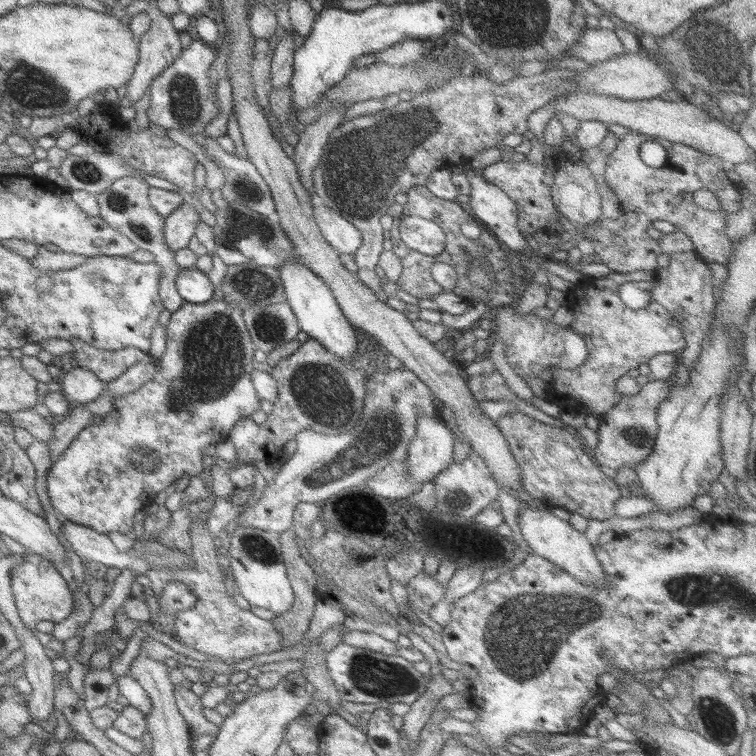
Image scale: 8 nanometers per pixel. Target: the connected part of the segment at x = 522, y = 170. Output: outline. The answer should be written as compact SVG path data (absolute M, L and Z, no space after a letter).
M527 159L516 163L499 161L491 166L486 166L483 170L476 170L476 174L488 183L500 188L517 205L519 211L518 227L524 238L526 238L527 233L532 235L537 230L549 228L551 221L559 222L560 214L554 207L551 195L555 172L544 162L535 164Z

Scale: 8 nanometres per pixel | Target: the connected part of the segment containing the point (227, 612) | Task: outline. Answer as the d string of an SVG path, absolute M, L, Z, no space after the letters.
M206 518L191 520L190 537L191 552L189 553L196 565L189 568L150 568L146 576L150 579L150 590L158 597L164 586L170 582L182 582L196 594L196 605L175 613L176 639L190 649L212 656L218 661L244 661L253 656L269 654L281 648L281 637L272 624L265 619L258 618L252 612L238 606L233 597L226 593L225 579L217 561L217 554L221 551L214 543L215 536L208 528Z

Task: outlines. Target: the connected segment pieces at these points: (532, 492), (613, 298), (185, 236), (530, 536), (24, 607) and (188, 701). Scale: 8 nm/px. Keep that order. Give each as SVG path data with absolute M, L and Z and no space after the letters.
M522 412L502 416L494 424L508 442L508 448L520 466L520 482L529 499L541 500L548 507L564 508L564 510L580 514L588 520L603 521L614 517L614 502L621 497L618 485L614 479L598 468L599 465L582 450L580 442L576 441L565 429L554 428L554 426L532 419Z
M634 271L629 274L611 272L604 280L594 280L594 292L590 278L582 280L582 286L573 286L567 293L567 304L574 314L574 322L568 326L578 333L588 347L588 358L576 368L552 368L549 393L544 397L555 401L564 412L590 415L600 418L621 398L615 390L616 380L628 374L630 369L646 364L653 356L677 354L686 346L679 319L652 300L648 306L632 310L618 297L618 288L626 282L650 282L656 284L657 271Z
M185 202L165 219L164 240L170 251L186 248L195 231L202 224L198 210L190 208Z
M525 505L518 511L517 521L522 532L522 538L532 549L533 555L541 556L558 565L558 568L582 581L584 585L604 587L606 576L600 560L596 558L595 545L584 536L584 533L574 529L566 520L560 519L550 511L538 510Z
M28 554L22 559L22 563L12 567L10 588L12 588L12 598L14 598L21 624L32 631L46 649L53 650L62 656L64 653L63 642L56 640L52 634L42 634L36 630L36 625L41 621L60 623L73 612L73 594L60 572L48 560L35 554Z
M176 667L173 670L169 670L168 677L173 685L175 704L180 715L184 717L184 720L191 728L191 734L194 734L195 737L209 734L216 738L220 728L216 724L212 724L204 716L200 698L184 687L184 683L187 680L185 673L179 667Z

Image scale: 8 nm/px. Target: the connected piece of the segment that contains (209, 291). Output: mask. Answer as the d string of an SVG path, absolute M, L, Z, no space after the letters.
M198 268L182 269L175 281L178 295L188 303L202 304L212 300L213 289L207 273Z

